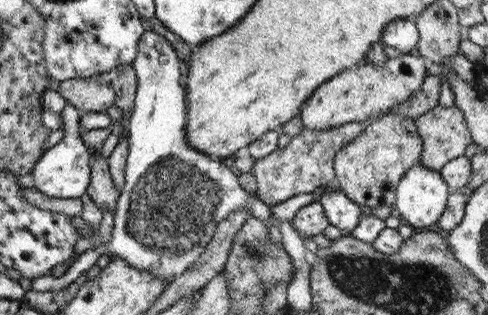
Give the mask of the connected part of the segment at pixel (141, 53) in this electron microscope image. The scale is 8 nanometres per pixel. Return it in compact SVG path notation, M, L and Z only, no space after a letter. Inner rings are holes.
M144 30L138 42L137 52L137 56L130 63L137 77L137 87L133 98L133 109L127 123L129 138L124 165L124 185L118 191L111 236L107 242L95 246L87 253L79 254L78 259L75 259L63 275L51 274L31 279L32 290L58 291L68 287L79 274L95 265L100 255L123 259L129 267L141 273L147 271L153 277L159 277L159 281L172 280L197 261L199 255L205 251L208 241L213 237L217 223L223 221L225 215L231 215L231 211L245 207L249 211L249 216L262 222L271 221L269 206L253 194L248 182L230 164L195 151L185 141L185 91L178 82L181 79L177 67L179 59L169 43L163 36Z

